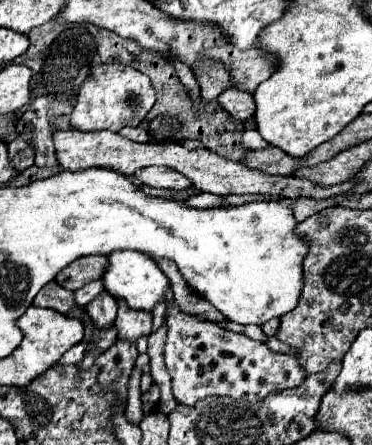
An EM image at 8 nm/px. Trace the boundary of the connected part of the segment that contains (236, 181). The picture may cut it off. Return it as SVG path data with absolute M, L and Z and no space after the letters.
M60 130L60 132L54 132L54 146L56 146L58 164L70 172L88 170L88 168L110 168L120 174L134 174L140 168L160 164L160 166L178 170L192 182L192 186L196 190L210 192L210 194L272 194L272 196L286 196L286 198L306 196L306 198L322 200L322 198L342 194L344 190L350 190L350 182L336 184L330 188L320 188L320 186L314 186L310 180L302 180L302 178L294 178L294 176L268 176L268 174L262 174L260 170L250 170L242 162L226 160L206 148L188 150L180 142L138 144L138 142L126 140L120 134L110 132L110 130L100 130L100 132L78 132L78 130L64 132L64 130Z

